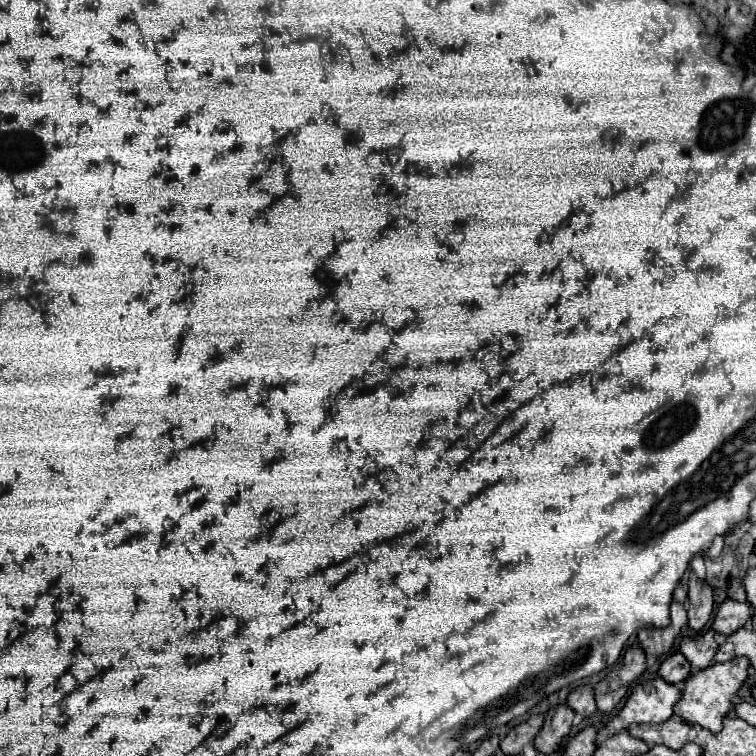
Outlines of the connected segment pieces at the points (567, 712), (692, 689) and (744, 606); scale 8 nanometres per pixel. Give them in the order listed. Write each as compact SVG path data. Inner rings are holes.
M558 705L556 709L550 709L540 735L534 739L536 751L544 755L556 753L562 747L564 739L568 737L572 729L572 721L574 721L574 713L566 705Z
M738 657L728 663L716 663L716 665L710 665L708 669L692 673L692 677L688 677L688 681L684 681L682 685L684 697L680 705L676 705L676 715L688 723L710 729L712 733L720 733L724 717L730 711L734 711L732 699L740 695L740 689L748 679L748 667L750 667L750 661L746 657Z
M726 599L712 623L712 629L722 635L732 635L740 627L744 627L752 619L752 605L750 603L738 603L734 599Z

